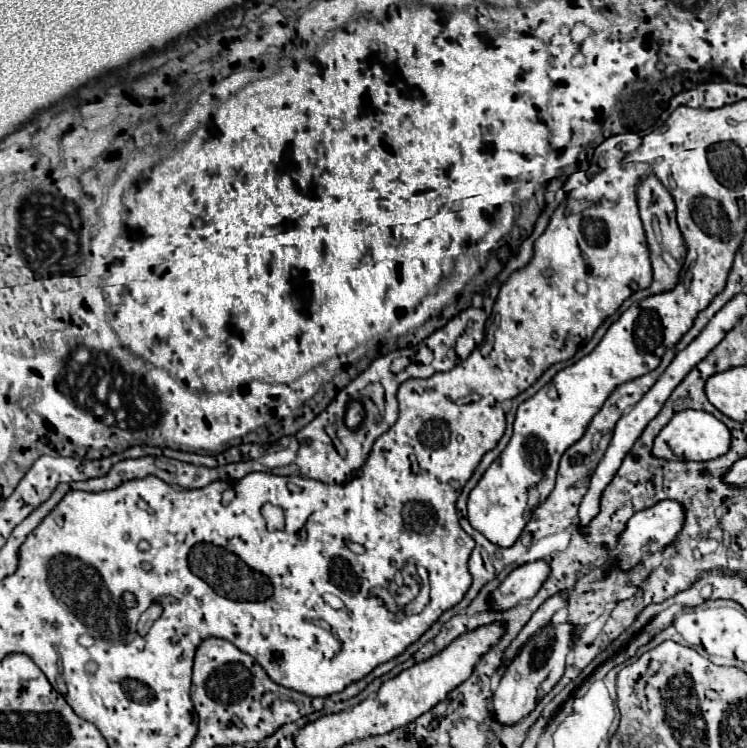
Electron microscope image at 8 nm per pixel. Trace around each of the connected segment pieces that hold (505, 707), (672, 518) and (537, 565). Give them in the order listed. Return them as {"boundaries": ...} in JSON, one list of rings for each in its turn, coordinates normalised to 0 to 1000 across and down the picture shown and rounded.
{"boundaries":[[[[759,832],[748,837],[730,837],[687,880],[687,885],[671,901],[671,914],[660,930],[660,960],[668,968],[687,971],[700,963],[708,952],[714,952],[719,936],[724,936],[748,912],[756,896],[756,877],[762,874],[767,858],[764,845],[767,842],[759,837]]],[[[885,668],[877,676],[869,676],[847,687],[845,695],[839,698],[839,709],[829,719],[829,733],[821,741],[823,751],[829,751],[834,762],[842,762],[845,757],[850,757],[850,751],[863,751],[871,741],[877,741],[880,735],[904,722],[904,717],[914,706],[914,698],[917,698],[917,679],[904,668]]],[[[719,749],[689,759],[657,794],[657,805],[663,816],[679,816],[684,810],[692,810],[697,802],[714,799],[727,783],[727,778],[732,775],[735,765],[738,759],[730,749]]]]}

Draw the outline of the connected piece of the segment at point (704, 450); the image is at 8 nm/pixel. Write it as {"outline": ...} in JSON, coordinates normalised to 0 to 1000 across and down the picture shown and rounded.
{"outline":[[[914,548],[906,551],[898,564],[882,578],[874,594],[874,607],[880,612],[893,615],[957,615],[976,604],[979,596],[979,578],[976,572],[960,561],[954,553],[944,548]]]}

